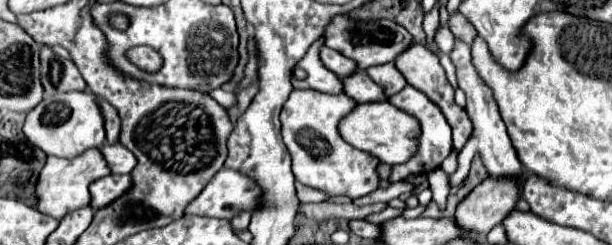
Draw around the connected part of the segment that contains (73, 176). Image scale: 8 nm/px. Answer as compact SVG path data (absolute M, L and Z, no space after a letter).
M91 148L87 152L83 152L81 156L75 156L71 160L67 158L55 158L49 156L43 170L39 172L39 180L35 184L35 194L39 200L39 212L47 214L55 220L61 220L67 212L73 212L81 206L89 204L89 184L107 176L111 170L103 158L103 154L97 148Z

